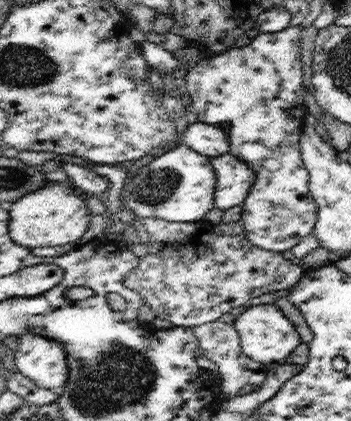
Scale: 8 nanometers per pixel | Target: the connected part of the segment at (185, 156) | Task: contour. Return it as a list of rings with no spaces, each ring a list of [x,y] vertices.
[[[180,141],[179,145],[153,160],[149,165],[140,169],[138,174],[126,180],[123,192],[124,206],[133,211],[137,217],[161,218],[173,222],[196,222],[205,219],[209,212],[217,207],[217,192],[219,177],[213,158],[195,151],[190,145]]]

